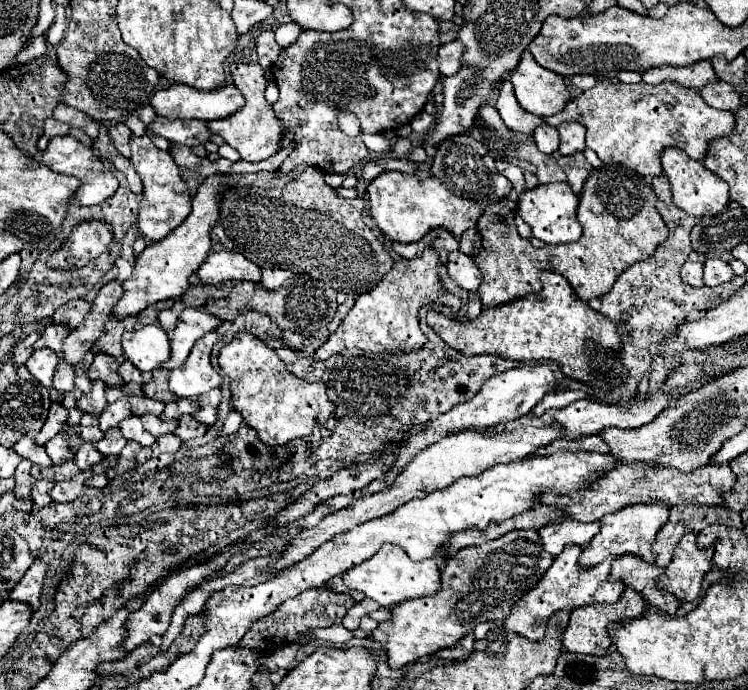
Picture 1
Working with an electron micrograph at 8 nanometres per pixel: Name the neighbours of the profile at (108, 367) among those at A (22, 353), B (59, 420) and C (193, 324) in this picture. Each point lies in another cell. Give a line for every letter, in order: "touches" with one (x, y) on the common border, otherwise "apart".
A: apart
B: apart
C: apart

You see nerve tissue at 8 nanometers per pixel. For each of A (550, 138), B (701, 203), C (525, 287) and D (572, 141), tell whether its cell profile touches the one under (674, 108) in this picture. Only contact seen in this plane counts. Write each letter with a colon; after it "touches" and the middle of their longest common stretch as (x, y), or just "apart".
A: touches (550, 124)
B: touches (678, 148)
C: touches (626, 166)
D: touches (578, 122)

